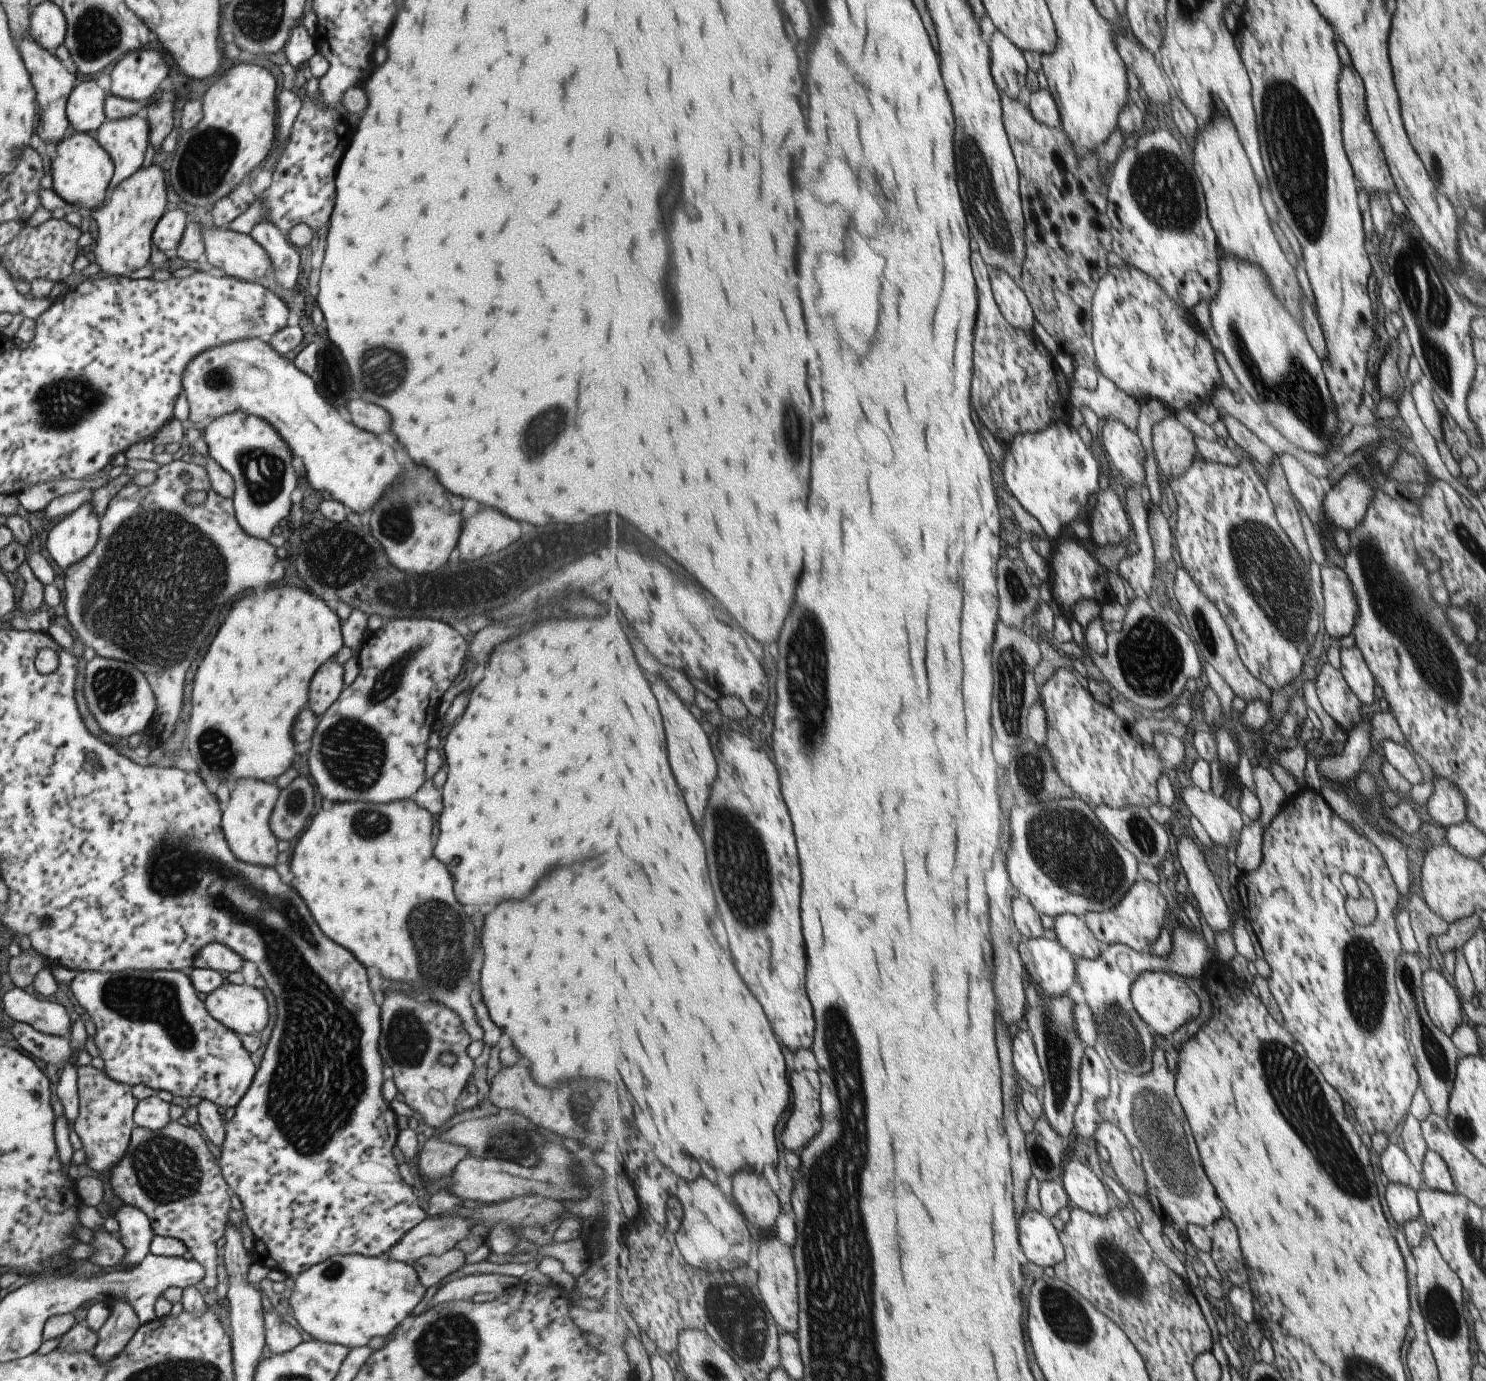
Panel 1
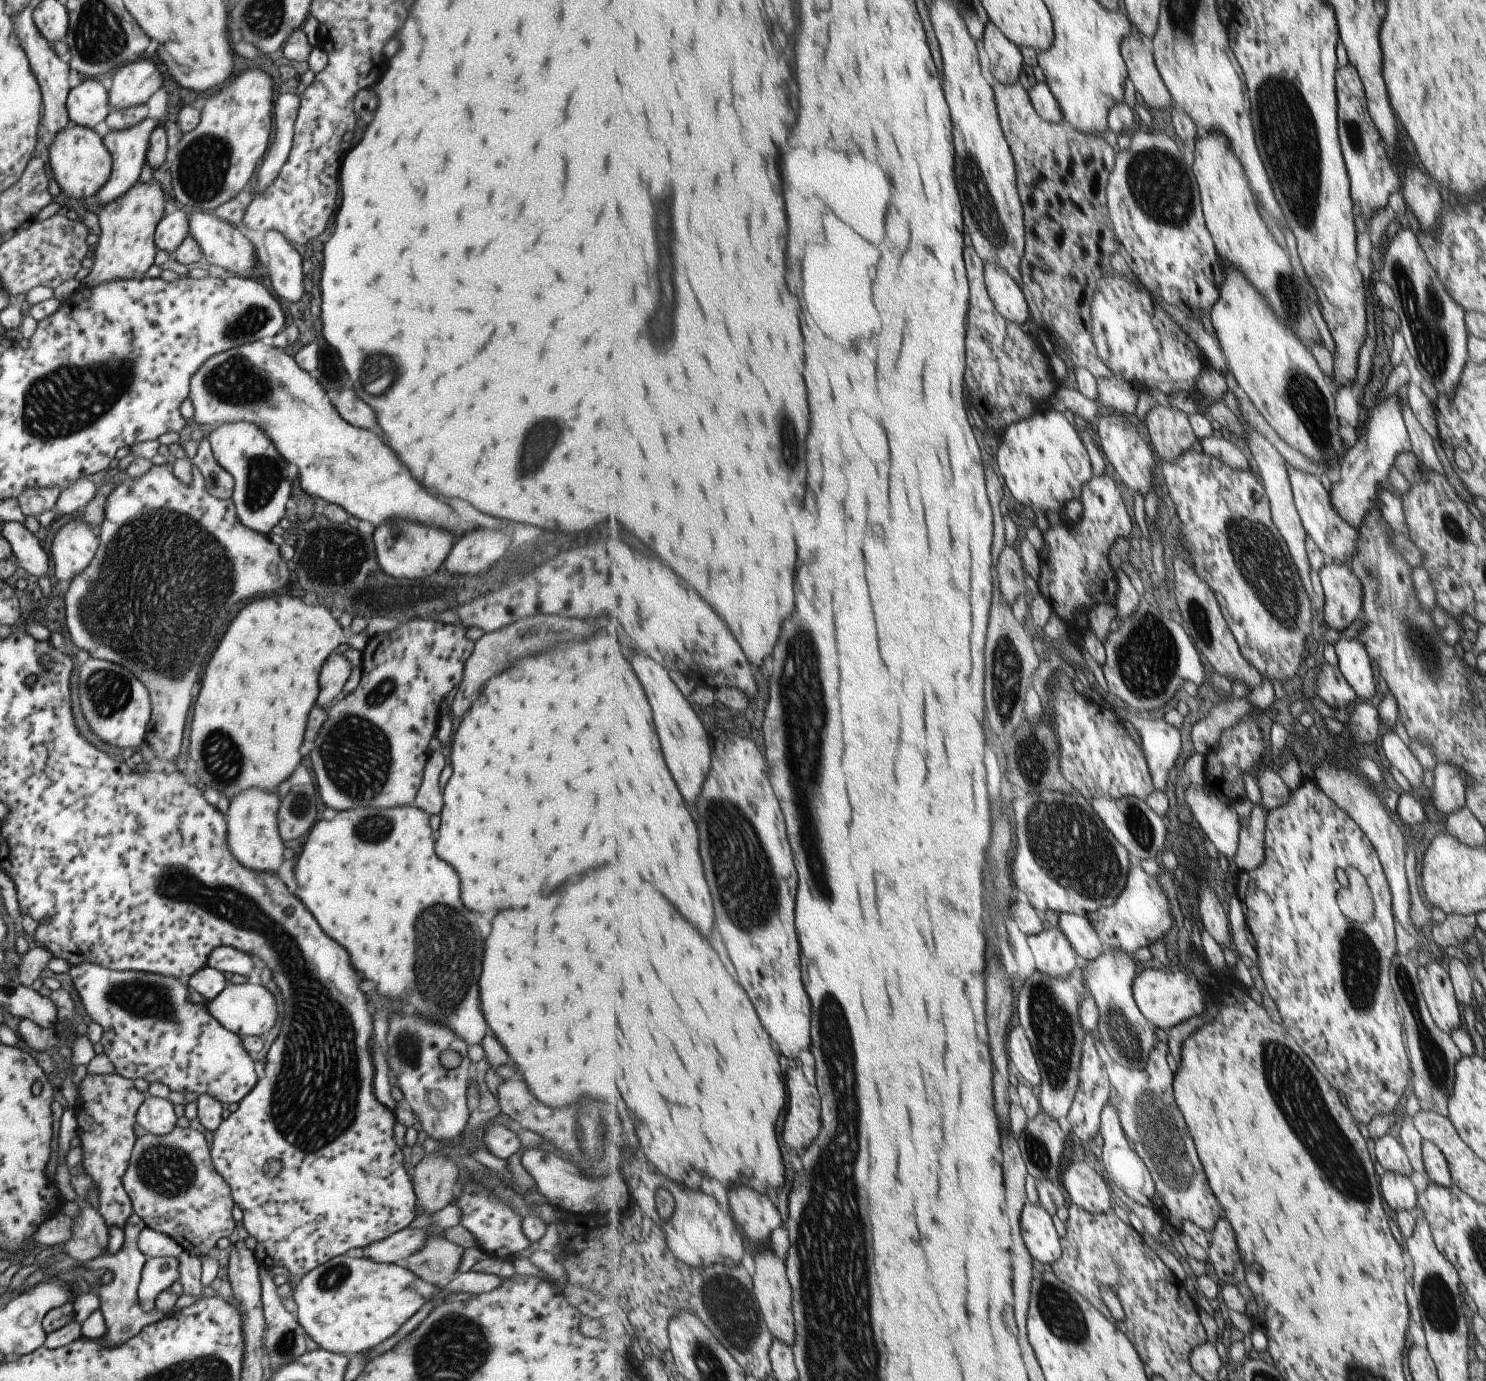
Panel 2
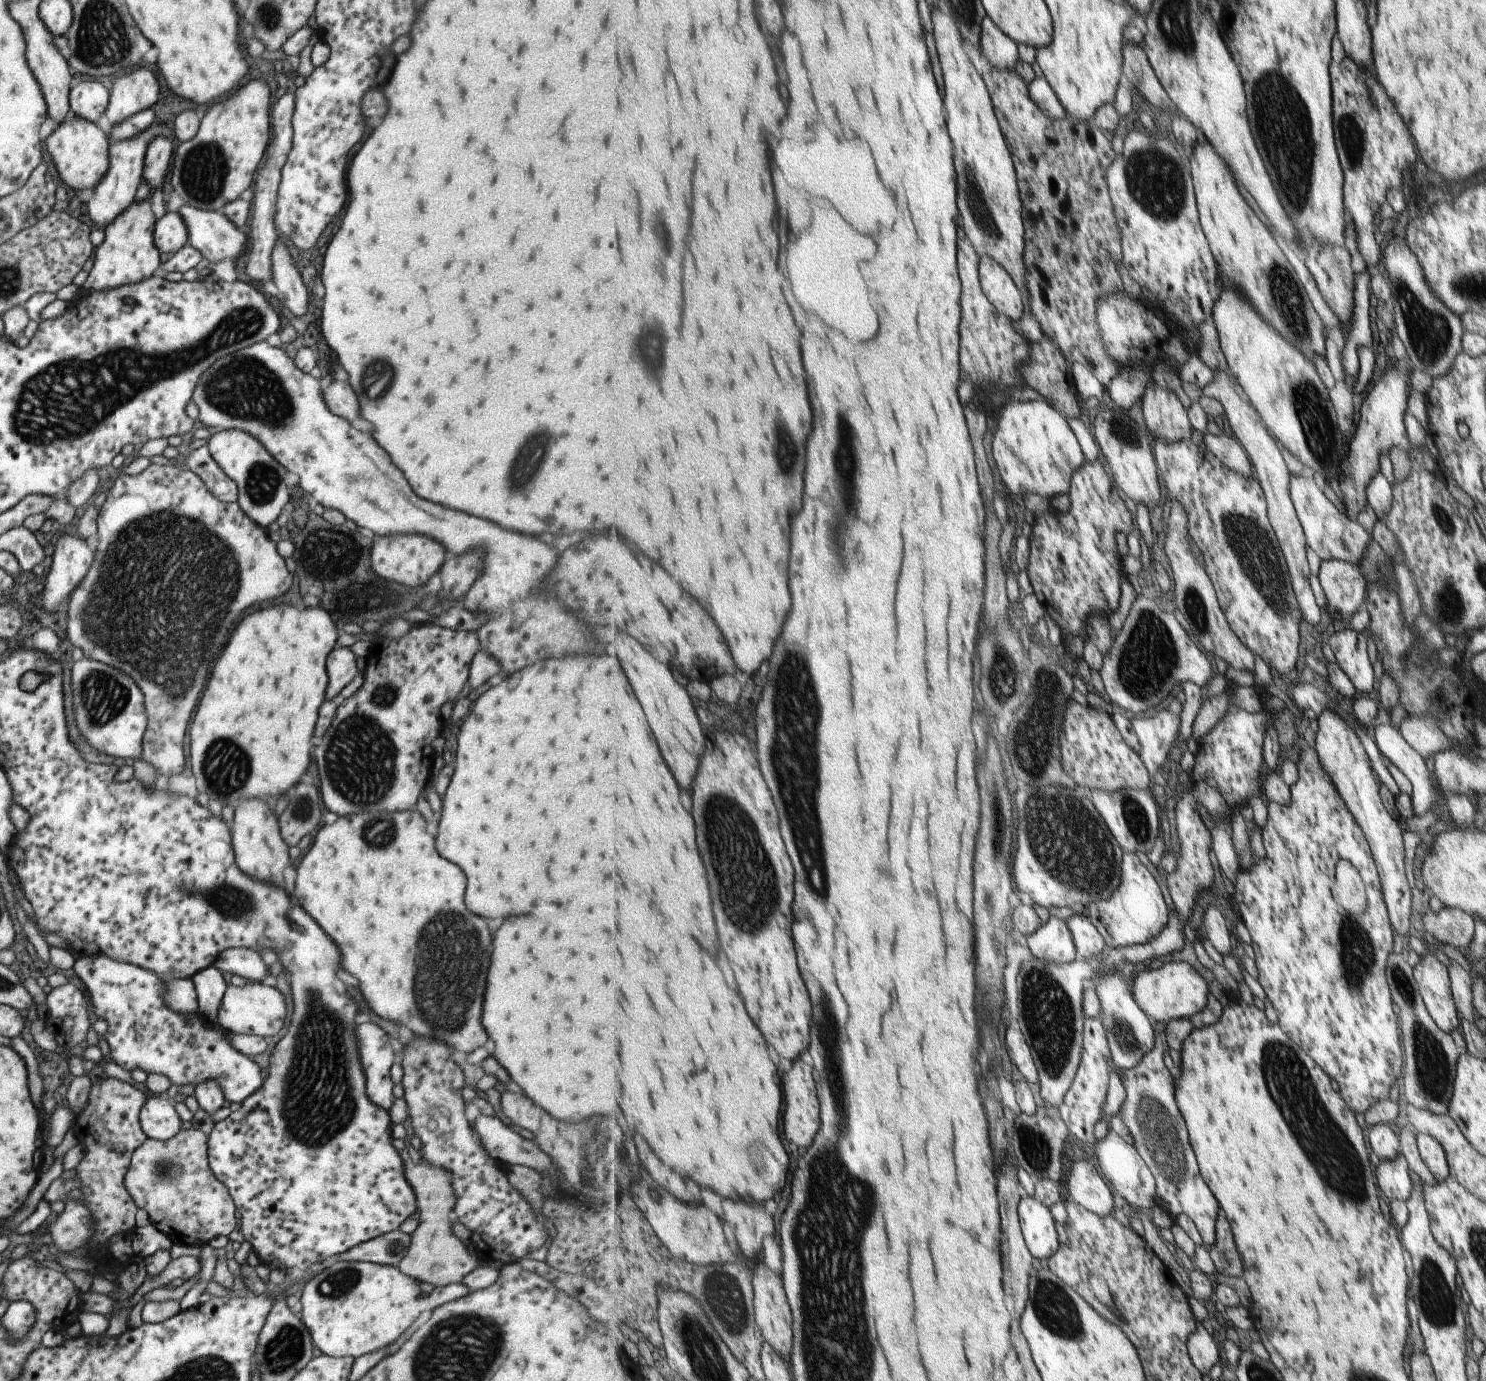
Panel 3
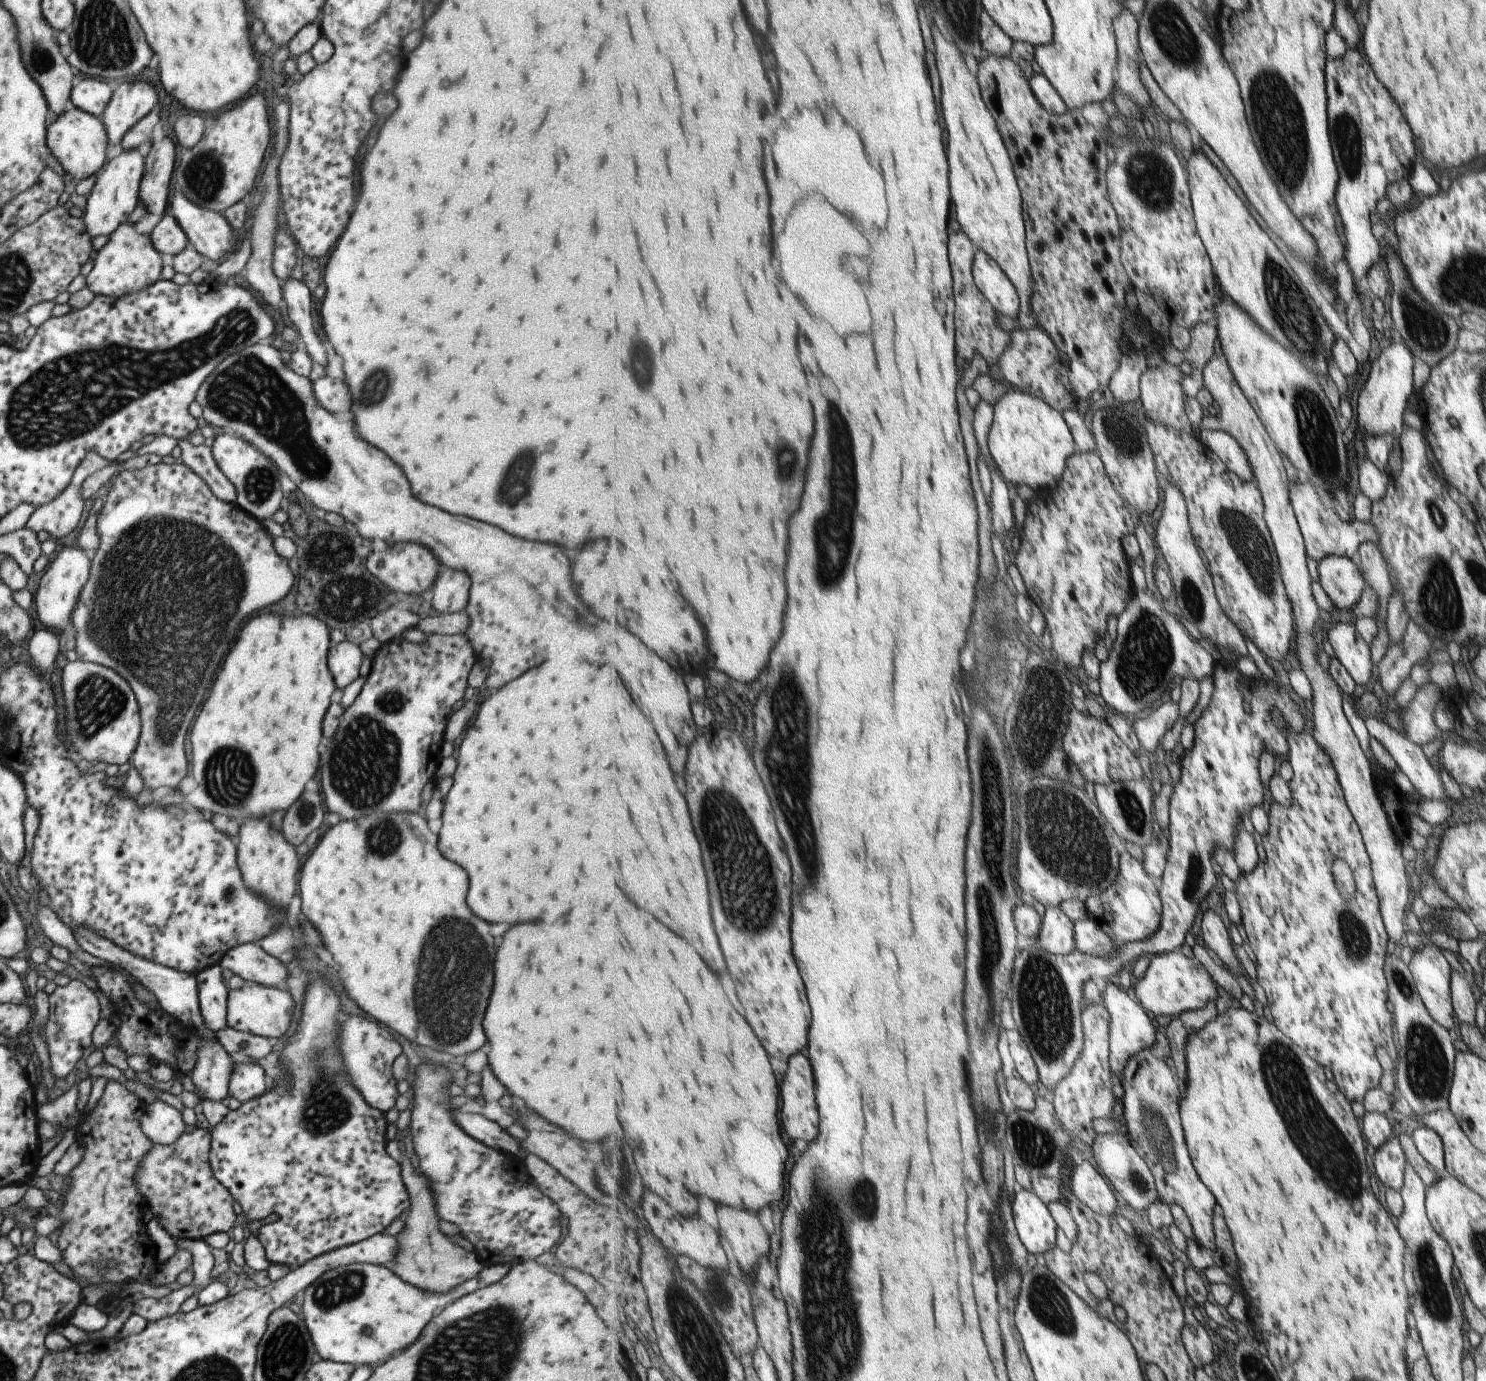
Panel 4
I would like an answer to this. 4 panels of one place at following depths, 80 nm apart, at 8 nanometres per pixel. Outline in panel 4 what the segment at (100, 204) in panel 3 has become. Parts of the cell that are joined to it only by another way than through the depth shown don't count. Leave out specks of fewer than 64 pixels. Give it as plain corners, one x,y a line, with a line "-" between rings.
135,148
133,150
118,149
108,157
105,167
96,175
94,186
86,196
83,212
83,228
89,240
96,236
109,235
117,226
127,221
128,216
138,204
138,187
143,177
144,158

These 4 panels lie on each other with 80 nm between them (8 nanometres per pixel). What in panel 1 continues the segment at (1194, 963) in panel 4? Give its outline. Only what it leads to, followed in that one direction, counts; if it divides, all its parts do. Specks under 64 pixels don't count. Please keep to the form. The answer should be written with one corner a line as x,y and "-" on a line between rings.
1147,971
1141,974
1133,985
1132,999
1144,1022
1164,1038
1171,1038
1188,1021
1202,1013
1202,1002
1185,979
1161,971

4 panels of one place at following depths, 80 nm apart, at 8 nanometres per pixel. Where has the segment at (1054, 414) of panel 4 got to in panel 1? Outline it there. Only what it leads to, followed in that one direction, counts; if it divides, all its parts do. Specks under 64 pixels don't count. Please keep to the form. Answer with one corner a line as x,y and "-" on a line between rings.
1055,420
1054,424
1041,433
1026,433
1015,436
1015,440
1004,447
1002,466
1003,480
1018,500
1023,510
1035,517
1042,526
1045,534
1051,540
1058,541
1063,537
1063,529
1068,528
1071,522
1079,520
1083,508
1100,492
1103,461
1096,449
1087,448
1081,436
1077,434
1067,420

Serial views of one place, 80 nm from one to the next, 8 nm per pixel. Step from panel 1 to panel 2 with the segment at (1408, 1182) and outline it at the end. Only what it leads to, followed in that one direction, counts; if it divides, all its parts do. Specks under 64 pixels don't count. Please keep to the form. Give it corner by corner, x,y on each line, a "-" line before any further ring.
1389,1134
1373,1141
1373,1154
1385,1172
1409,1178
1412,1168
1405,1151

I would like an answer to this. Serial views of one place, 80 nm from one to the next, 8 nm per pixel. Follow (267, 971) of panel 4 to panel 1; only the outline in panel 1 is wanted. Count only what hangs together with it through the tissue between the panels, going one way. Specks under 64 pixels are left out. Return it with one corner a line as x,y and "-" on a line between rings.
211,943
205,948
201,948
193,960
191,960
192,969
210,969
214,972
235,972
241,971
246,963
239,954
227,948
220,943

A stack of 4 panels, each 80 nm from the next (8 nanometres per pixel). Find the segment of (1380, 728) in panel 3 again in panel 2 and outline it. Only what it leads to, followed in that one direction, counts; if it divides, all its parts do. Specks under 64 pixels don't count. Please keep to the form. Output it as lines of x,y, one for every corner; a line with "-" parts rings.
1391,729
1385,732
1381,738
1379,737
1377,743
1391,768
1399,771
1406,778
1410,788
1423,788
1421,784
1421,774
1423,774
1421,765
1413,756
1409,747

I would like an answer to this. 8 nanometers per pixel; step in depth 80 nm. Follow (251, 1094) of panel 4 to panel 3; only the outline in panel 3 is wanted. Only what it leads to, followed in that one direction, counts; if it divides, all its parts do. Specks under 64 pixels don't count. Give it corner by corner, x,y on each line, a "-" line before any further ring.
82,956
75,959
72,969
85,986
93,1014
107,1022
107,1032
102,1039
109,1045
110,1059
121,1069
130,1073
133,1068
139,1068
146,1075
164,1074
175,1086
189,1084
195,1087
195,1084
201,1084
205,1080
215,1080
223,1098
227,1102
237,1102
237,1104
263,1084
259,1066
251,1058
237,1053
237,1050
229,1046
224,1030
201,1020
197,1012
183,1014
168,1007
164,1001
166,984
155,973
96,956

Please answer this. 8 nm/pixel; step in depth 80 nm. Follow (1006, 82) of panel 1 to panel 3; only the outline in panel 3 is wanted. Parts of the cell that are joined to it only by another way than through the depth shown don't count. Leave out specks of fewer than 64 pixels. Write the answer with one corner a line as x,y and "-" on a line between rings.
989,16
984,18
980,48
995,69
1014,70
1019,64
1019,44
1007,36

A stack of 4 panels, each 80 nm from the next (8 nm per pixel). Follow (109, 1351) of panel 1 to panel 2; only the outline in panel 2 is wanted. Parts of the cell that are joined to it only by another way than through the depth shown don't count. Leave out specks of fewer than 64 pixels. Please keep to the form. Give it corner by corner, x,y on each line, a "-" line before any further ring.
135,1213
129,1215
128,1218
125,1219
121,1228
123,1231
123,1244
121,1244
121,1248
119,1248
115,1254
103,1254
103,1256
97,1256
97,1258
93,1258
93,1260
87,1260
87,1262
84,1260
80,1262
83,1263
85,1270
88,1269
94,1271
96,1269
105,1268
106,1270
111,1271
113,1275
112,1281
109,1284
103,1285
102,1287
99,1286
98,1290
95,1291
95,1294
98,1296
98,1300
100,1301
98,1309
102,1312
103,1334
101,1338
105,1347
118,1347
122,1343
127,1342
127,1340
129,1340
133,1335
136,1335
145,1325
153,1323
173,1312
173,1308
171,1308
168,1313
161,1313
155,1308
146,1312
142,1311
137,1304
136,1288
140,1279
140,1270
142,1269
144,1260
146,1259
138,1247
138,1238
140,1232
145,1227
146,1224
143,1220
141,1220
141,1218
139,1218
139,1216

